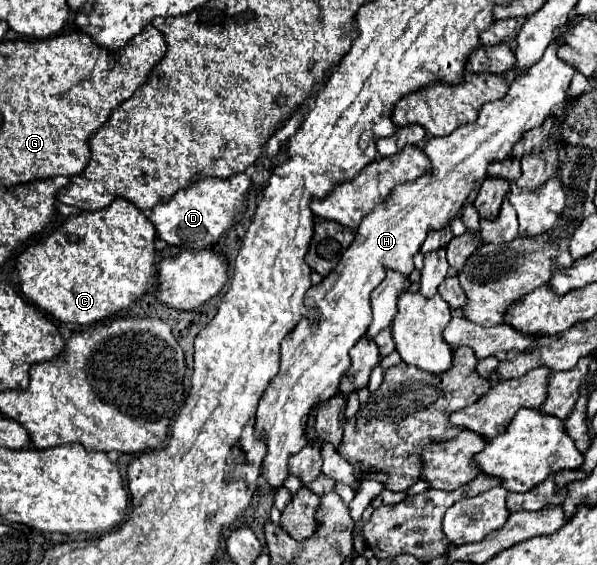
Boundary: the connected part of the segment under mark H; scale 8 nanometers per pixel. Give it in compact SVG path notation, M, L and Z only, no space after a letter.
M551 42L547 46L543 58L535 66L531 66L531 70L527 74L517 76L511 82L505 98L487 102L481 108L479 118L473 124L465 124L459 130L455 130L447 136L441 136L441 138L429 138L423 146L423 152L431 162L431 174L419 176L413 182L403 182L397 188L393 188L393 192L387 196L387 200L377 204L361 220L359 228L355 230L355 240L341 254L337 268L329 276L325 276L321 284L309 288L307 308L317 308L319 320L307 320L307 318L303 320L301 318L297 322L297 326L289 332L289 336L283 338L283 342L281 342L281 368L279 368L277 376L271 380L271 384L267 386L267 390L259 402L259 408L257 408L255 436L263 436L263 440L267 444L267 454L265 454L263 464L261 464L261 476L267 480L269 488L277 490L283 486L283 480L289 474L287 472L289 456L293 456L295 452L299 452L307 444L305 430L307 430L307 420L309 420L311 408L315 404L329 400L339 390L341 376L347 372L347 368L351 364L349 350L367 332L367 328L371 324L371 298L369 296L371 296L373 288L377 288L381 284L381 280L385 278L385 270L391 268L391 270L401 272L403 276L409 276L415 268L413 256L421 248L421 244L427 236L427 230L445 228L459 214L459 210L463 208L473 186L479 180L487 178L487 164L493 160L503 160L513 150L513 144L517 140L521 140L523 132L543 124L543 120L547 120L551 116L551 108L557 102L565 100L565 94L569 90L571 76L575 74L575 68L571 68L569 64L563 64L557 58L557 48L559 48L559 42Z

